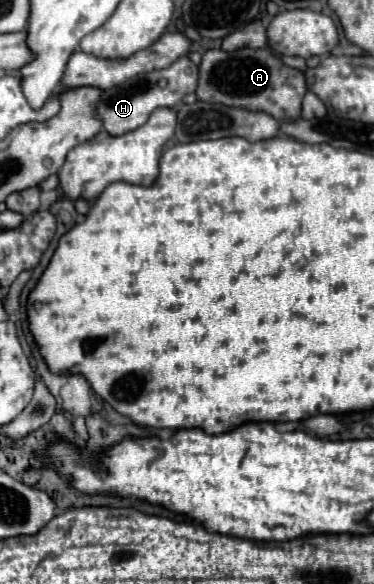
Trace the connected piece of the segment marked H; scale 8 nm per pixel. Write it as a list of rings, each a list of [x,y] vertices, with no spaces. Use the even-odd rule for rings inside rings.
[[[182,56],[168,68],[146,72],[142,76],[134,76],[134,78],[122,82],[120,86],[104,90],[102,98],[94,106],[94,116],[98,120],[102,120],[102,128],[106,134],[122,136],[124,132],[130,132],[130,130],[142,126],[156,108],[176,108],[180,104],[182,96],[196,90],[196,82],[198,82],[198,66],[192,64],[188,60],[188,56]]]

